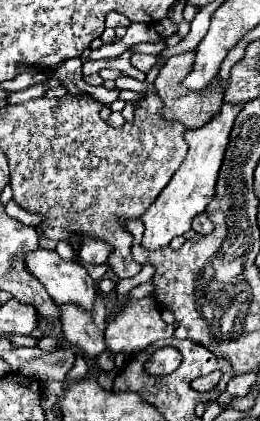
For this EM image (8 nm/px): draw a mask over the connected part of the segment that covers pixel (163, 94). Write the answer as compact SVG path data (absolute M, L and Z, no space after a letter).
M185 52L185 54L171 56L165 62L165 66L159 70L159 74L157 74L155 82L153 82L155 94L163 100L161 116L167 122L181 122L189 130L205 126L211 118L215 118L215 114L219 114L219 106L223 104L223 92L219 88L219 78L215 78L215 82L211 84L211 88L207 88L205 92L191 92L191 90L185 90L181 86L181 80L191 70L191 66L193 66L193 52Z

